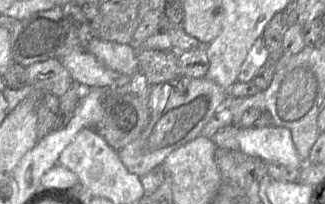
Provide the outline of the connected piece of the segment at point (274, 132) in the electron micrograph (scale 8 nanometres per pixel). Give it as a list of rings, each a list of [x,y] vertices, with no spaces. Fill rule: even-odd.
[[[240,127],[238,141],[240,151],[259,157],[265,163],[277,162],[287,168],[300,170],[303,167],[304,160],[297,152],[290,130],[285,127]]]

